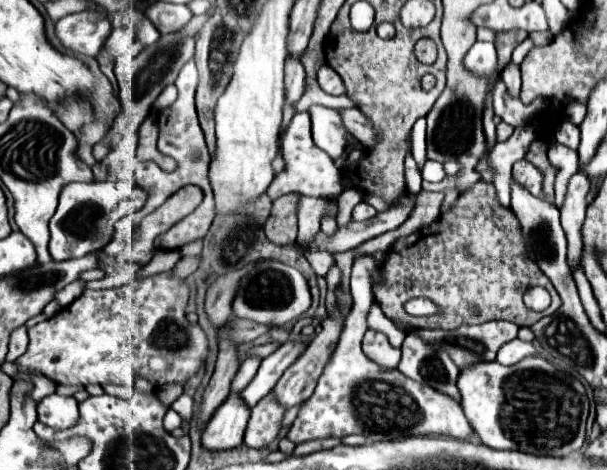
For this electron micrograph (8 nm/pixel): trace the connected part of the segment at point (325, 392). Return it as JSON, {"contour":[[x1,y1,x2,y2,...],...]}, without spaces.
{"contour":[[362,256,360,260,354,262,354,268,352,268,352,310,346,316,344,330,342,330,342,336,338,340,338,346,336,346,334,354,330,356,312,398,302,404,292,428,288,430,288,438,294,444,316,440,316,438,328,438,328,436,330,438,344,438,348,434,362,434,362,436,366,436,368,442,396,440,396,438,406,438,406,436,430,436,430,434,452,436,458,440,472,438,474,430,472,430,472,426,470,426,468,418,464,416,462,406,458,402,436,392,430,386,420,386,418,382,406,378,398,370,380,368,370,358,366,358,366,354,362,352,362,346,360,346,362,336,368,330,366,328,366,314,374,302,374,296,372,296,372,272,374,270,376,270,376,260,370,256]]}

